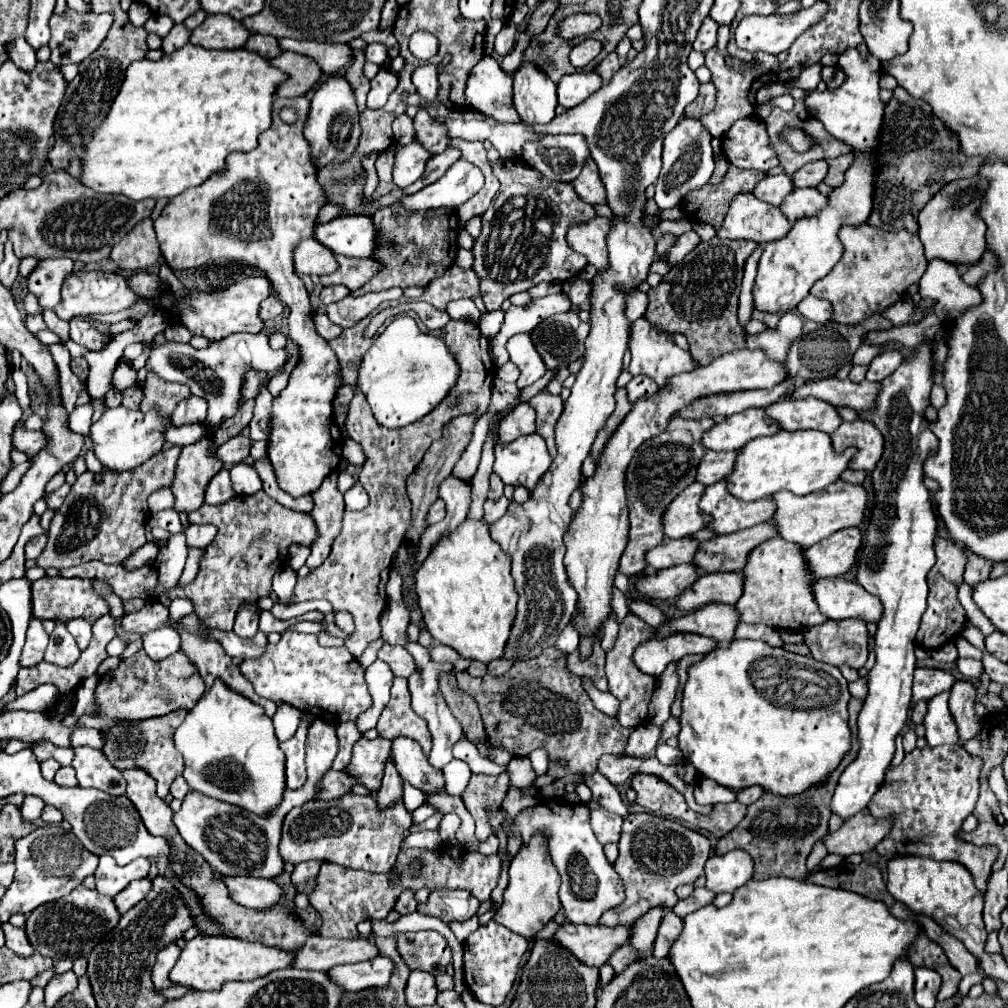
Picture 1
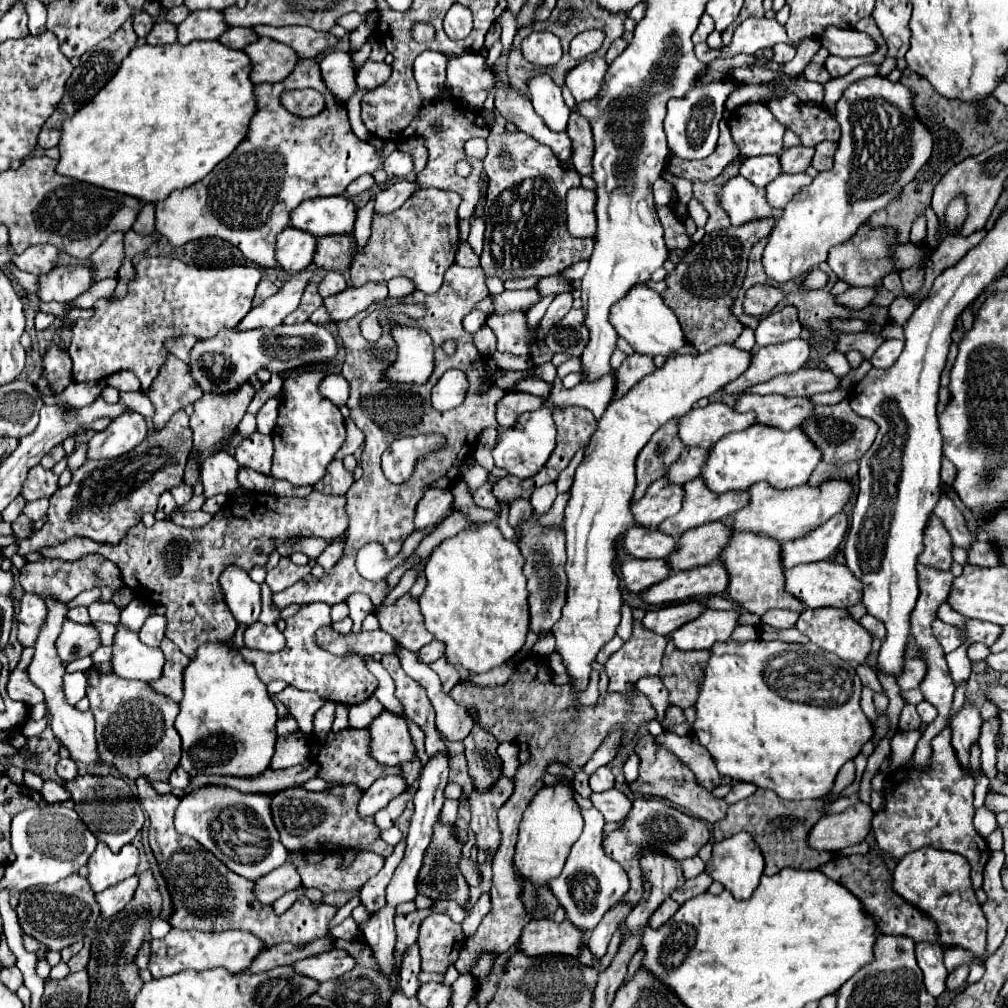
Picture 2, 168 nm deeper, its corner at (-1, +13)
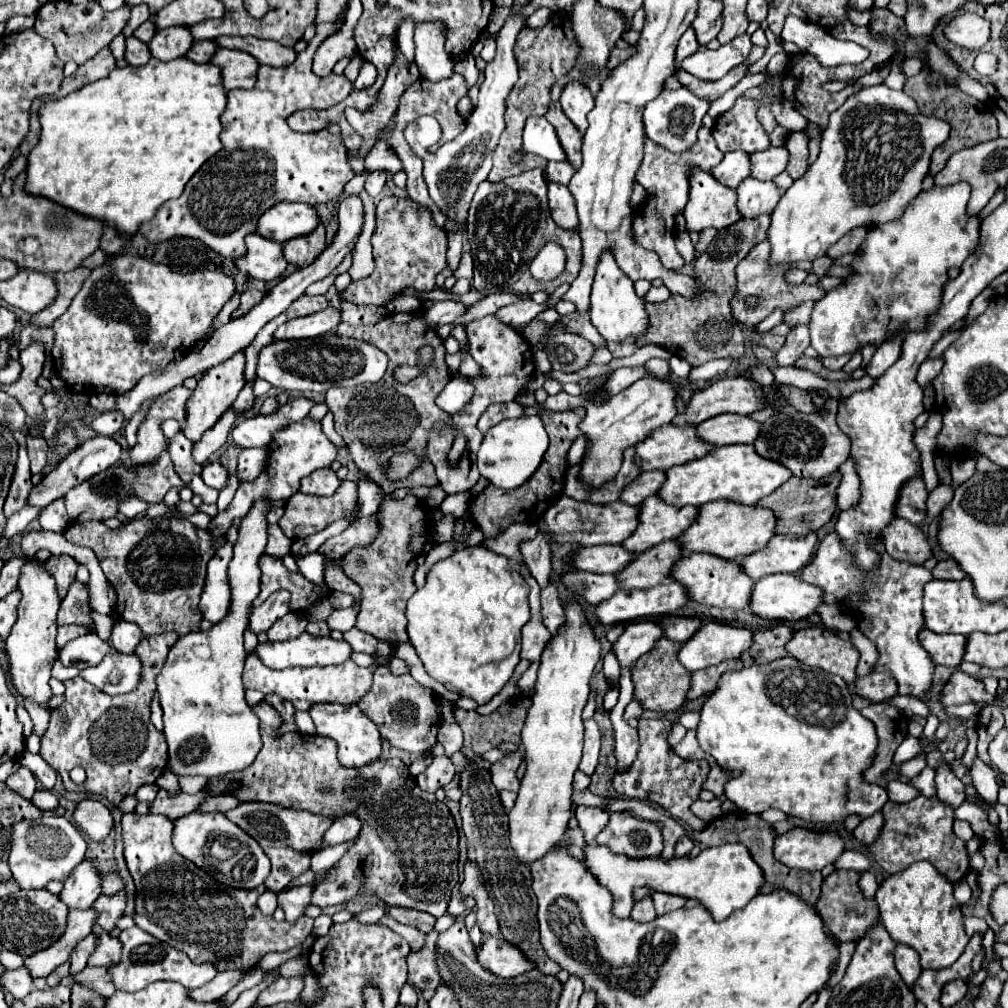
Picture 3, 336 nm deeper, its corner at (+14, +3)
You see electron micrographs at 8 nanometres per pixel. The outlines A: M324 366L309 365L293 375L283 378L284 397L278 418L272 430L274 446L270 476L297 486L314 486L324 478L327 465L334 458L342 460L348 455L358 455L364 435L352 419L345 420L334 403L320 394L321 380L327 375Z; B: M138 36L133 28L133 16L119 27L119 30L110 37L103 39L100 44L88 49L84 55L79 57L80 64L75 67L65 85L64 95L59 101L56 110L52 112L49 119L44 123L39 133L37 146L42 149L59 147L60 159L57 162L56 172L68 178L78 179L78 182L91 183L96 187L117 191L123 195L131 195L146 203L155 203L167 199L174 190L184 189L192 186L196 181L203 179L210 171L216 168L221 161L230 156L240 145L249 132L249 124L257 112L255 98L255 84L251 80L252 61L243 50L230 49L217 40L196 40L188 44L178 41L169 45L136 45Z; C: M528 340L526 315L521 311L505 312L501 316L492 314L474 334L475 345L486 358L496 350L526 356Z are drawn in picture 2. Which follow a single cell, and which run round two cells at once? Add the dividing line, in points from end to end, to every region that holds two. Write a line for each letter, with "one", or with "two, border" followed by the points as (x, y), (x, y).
A: two, border (345, 420), (345, 439), (336, 451), (335, 457)
B: two, border (135, 46), (121, 61), (115, 73), (103, 87), (61, 125), (59, 146)
C: two, border (486, 322), (496, 339), (497, 349)

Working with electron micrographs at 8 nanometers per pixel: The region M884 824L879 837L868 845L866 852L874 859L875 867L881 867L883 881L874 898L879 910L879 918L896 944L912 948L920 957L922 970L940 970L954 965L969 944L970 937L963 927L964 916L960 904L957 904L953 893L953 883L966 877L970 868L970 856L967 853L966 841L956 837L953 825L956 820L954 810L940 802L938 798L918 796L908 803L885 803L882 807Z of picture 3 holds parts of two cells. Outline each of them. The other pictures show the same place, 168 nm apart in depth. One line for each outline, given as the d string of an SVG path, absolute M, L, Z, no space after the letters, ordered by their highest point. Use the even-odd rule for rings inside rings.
M918 796L908 803L885 803L882 812L882 831L876 841L868 845L866 852L874 859L875 867L879 865L885 871L883 875L890 876L909 868L913 863L928 861L952 884L966 877L970 868L970 856L965 846L966 841L956 837L953 832L956 820L953 808L938 798Z
M928 861L913 863L909 868L885 876L883 879L885 881L882 879L879 881L880 885L874 898L877 902L880 922L885 926L893 941L896 944L906 945L917 952L922 970L940 970L954 965L965 951L970 937L967 936L965 927L963 927L964 916L960 904L957 904L957 900L955 900L952 883L942 873L938 873L937 869Z

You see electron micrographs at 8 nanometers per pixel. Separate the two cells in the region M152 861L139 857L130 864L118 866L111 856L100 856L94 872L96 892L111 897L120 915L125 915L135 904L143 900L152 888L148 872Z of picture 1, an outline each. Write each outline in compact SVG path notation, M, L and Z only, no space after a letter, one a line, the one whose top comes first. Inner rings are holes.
M100 856L94 872L95 880L97 880L96 892L113 898L135 880L148 877L151 865L150 859L139 857L130 864L118 866L111 856Z
M145 877L140 880L135 880L134 883L129 884L125 890L122 890L113 897L115 908L120 912L120 915L125 915L125 913L133 908L135 904L139 903L140 900L143 900L151 888L151 878Z

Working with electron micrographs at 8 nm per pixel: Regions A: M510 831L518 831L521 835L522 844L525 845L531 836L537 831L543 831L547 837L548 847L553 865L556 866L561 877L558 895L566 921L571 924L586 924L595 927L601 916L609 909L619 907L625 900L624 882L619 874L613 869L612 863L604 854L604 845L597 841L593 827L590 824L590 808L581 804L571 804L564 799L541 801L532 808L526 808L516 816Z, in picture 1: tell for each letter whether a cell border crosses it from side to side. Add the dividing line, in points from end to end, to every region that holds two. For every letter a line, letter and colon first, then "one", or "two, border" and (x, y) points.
A: one

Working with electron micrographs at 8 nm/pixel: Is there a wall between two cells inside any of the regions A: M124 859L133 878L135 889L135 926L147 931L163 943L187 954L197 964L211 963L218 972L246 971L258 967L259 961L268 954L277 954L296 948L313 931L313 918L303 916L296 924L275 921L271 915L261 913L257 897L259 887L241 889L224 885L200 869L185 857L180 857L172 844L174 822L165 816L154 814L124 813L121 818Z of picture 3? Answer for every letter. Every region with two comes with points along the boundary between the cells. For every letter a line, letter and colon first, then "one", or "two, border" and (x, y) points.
A: one

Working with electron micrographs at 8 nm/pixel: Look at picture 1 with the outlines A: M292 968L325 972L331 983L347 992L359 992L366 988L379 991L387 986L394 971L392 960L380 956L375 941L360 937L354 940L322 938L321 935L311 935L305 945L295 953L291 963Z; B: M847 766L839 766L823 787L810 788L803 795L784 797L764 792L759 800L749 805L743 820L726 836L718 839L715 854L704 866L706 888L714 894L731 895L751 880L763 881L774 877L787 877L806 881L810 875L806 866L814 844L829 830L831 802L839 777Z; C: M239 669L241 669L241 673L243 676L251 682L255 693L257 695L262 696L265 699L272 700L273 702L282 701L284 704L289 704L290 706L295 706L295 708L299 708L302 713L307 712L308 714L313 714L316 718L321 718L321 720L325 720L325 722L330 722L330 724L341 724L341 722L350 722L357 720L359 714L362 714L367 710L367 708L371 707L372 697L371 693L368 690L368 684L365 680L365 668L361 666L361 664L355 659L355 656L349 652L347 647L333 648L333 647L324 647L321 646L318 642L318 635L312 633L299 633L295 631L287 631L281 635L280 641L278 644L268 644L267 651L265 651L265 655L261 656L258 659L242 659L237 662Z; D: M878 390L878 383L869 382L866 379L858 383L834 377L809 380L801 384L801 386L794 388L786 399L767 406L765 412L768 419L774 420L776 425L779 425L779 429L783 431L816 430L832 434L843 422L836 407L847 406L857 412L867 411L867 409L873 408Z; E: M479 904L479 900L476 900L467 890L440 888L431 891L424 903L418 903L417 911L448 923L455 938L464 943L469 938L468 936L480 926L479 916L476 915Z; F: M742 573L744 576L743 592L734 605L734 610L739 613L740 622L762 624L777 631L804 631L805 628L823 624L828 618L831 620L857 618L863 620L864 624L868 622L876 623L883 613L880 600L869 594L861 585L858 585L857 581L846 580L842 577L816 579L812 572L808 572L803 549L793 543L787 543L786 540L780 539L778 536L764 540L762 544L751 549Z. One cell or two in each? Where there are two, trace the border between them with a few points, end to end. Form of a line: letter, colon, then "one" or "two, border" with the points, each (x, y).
A: two, border (379, 955), (361, 961), (337, 964), (330, 967), (326, 972)
B: two, border (715, 853), (721, 854), (736, 848), (745, 850), (753, 861), (754, 878)
C: one
D: two, border (786, 399), (795, 400), (814, 396), (835, 407)
E: two, border (475, 914), (463, 921), (451, 921), (448, 923)
F: two, border (815, 578), (810, 584), (811, 595), (814, 598), (815, 605), (827, 619)

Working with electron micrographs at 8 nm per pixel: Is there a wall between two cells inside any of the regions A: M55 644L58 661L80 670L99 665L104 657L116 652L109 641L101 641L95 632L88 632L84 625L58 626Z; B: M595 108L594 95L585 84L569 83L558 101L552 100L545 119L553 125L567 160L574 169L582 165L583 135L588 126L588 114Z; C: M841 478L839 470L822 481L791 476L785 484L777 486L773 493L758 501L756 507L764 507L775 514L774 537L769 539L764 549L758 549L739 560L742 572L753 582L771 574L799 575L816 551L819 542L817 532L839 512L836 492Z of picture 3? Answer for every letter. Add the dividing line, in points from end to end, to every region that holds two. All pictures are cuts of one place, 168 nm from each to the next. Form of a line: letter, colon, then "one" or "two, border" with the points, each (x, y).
A: two, border (87, 632), (68, 640), (58, 650)
B: two, border (559, 100), (558, 102), (564, 114), (581, 136)
C: two, border (816, 533), (812, 531), (803, 536), (789, 534), (774, 535)

